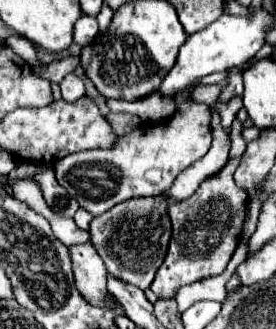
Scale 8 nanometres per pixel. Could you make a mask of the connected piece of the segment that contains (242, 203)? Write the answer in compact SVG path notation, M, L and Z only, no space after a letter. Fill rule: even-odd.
M229 159L227 165L217 175L205 179L189 199L169 205L173 235L167 257L151 285L159 299L173 299L183 285L225 271L237 249L239 231L243 231L243 207L247 207L247 191L233 181L237 165L239 159Z

